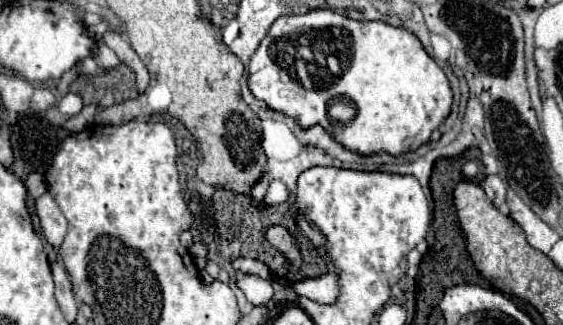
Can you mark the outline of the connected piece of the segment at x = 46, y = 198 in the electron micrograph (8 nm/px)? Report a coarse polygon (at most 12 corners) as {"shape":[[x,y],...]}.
{"shape":[[49,193],[37,203],[47,241],[59,249],[67,219]]}

